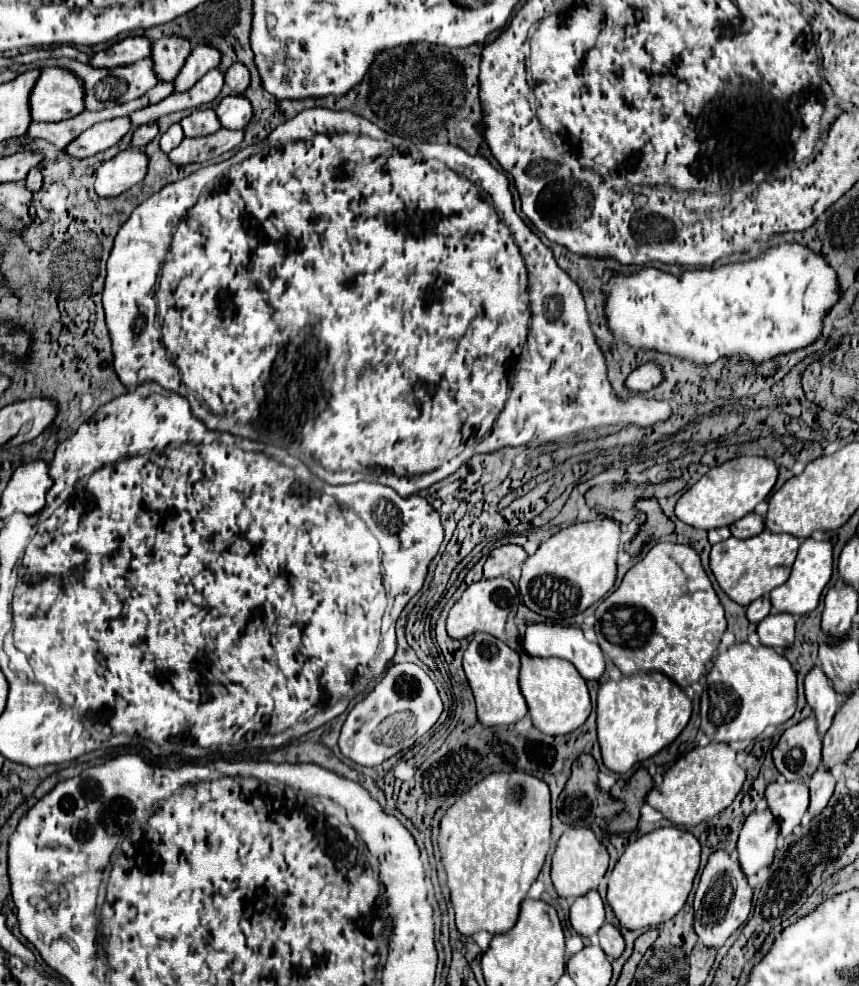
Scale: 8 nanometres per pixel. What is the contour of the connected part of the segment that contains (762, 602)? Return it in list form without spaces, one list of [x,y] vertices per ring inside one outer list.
[[[769,597],[755,599],[755,601],[747,607],[747,619],[749,619],[751,623],[759,623],[759,621],[765,619],[769,613],[771,613],[771,601],[769,601]]]

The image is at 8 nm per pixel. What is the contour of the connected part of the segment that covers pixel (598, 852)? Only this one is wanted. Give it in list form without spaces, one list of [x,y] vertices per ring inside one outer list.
[[[577,827],[577,829],[569,829],[561,835],[557,849],[553,853],[553,863],[551,863],[551,879],[561,897],[575,899],[575,897],[589,893],[591,889],[597,889],[597,885],[605,877],[607,869],[609,869],[609,853],[591,829]]]

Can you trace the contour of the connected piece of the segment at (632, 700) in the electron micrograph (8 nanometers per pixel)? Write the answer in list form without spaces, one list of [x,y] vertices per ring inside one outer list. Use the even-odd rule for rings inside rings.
[[[651,671],[651,673],[623,677],[621,681],[605,681],[597,693],[597,735],[599,735],[605,767],[611,769],[613,773],[625,773],[635,763],[653,757],[685,729],[691,711],[693,711],[691,699],[683,693],[683,689],[677,683],[673,683],[663,673]]]

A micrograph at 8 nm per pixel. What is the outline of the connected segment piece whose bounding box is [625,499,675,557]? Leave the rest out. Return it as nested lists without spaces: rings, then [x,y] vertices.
[[[639,499],[635,503],[635,507],[647,515],[647,521],[641,525],[641,533],[629,545],[625,545],[627,553],[631,553],[631,557],[639,555],[645,541],[659,539],[659,537],[671,535],[675,531],[673,521],[669,517],[665,517],[665,513],[661,511],[657,499]]]

